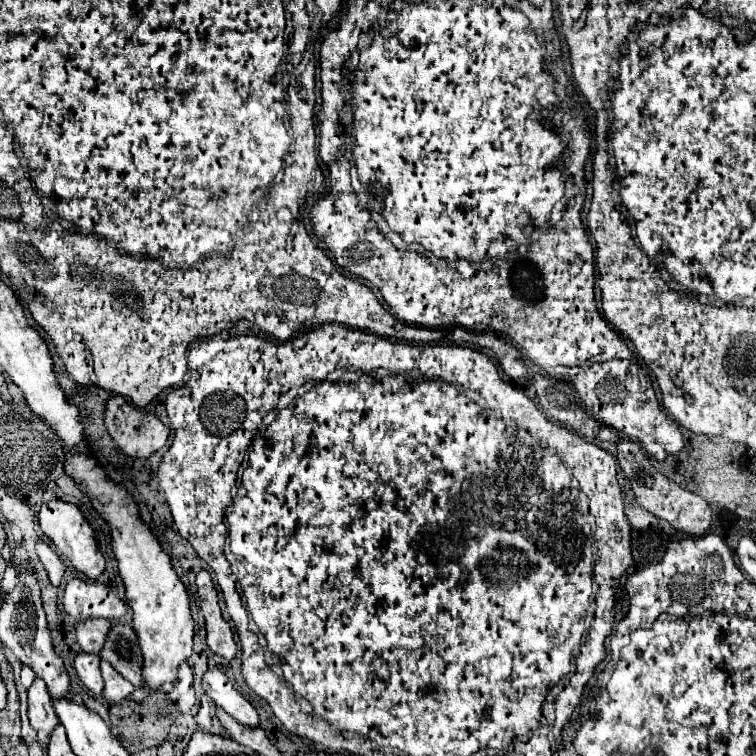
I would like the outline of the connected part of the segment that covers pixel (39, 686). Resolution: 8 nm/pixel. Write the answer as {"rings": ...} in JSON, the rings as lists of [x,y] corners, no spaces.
{"rings":[[[35,678],[33,686],[29,688],[29,720],[37,732],[47,734],[51,734],[59,724],[53,700],[45,688],[45,682],[39,678]]]}

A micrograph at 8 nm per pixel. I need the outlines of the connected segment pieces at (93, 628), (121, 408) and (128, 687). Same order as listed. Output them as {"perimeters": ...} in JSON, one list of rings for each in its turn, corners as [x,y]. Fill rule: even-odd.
{"perimeters":[[[[85,618],[75,624],[77,632],[77,644],[83,648],[83,652],[93,652],[99,654],[101,644],[105,642],[105,636],[111,628],[109,620],[103,618]]],[[[113,396],[105,404],[105,426],[113,442],[131,458],[149,458],[153,452],[163,448],[169,438],[169,428],[151,412],[143,412],[137,406],[129,404],[123,396]]],[[[101,662],[101,674],[105,680],[103,698],[107,698],[109,702],[121,702],[135,690],[135,686],[127,682],[109,662]]]]}

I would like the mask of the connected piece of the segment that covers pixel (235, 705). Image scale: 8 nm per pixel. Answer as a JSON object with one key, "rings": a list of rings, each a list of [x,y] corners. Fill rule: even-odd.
{"rings":[[[209,668],[203,676],[203,690],[207,696],[221,706],[225,712],[229,712],[237,722],[257,726],[259,716],[249,700],[245,700],[235,686],[229,682],[229,678],[221,672],[221,668]]]}

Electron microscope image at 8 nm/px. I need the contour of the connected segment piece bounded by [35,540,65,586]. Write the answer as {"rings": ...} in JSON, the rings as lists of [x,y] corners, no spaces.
{"rings":[[[43,540],[37,542],[35,550],[37,550],[37,556],[39,556],[41,564],[45,566],[47,574],[49,574],[51,584],[53,584],[53,586],[59,586],[59,584],[61,584],[61,578],[63,578],[63,570],[65,570],[61,558],[59,558],[59,556],[57,556],[57,554],[55,554]]]}

